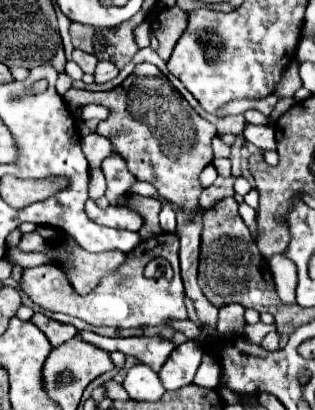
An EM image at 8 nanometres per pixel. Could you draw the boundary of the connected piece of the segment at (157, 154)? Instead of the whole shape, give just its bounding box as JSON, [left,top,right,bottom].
[64,64,218,326]

